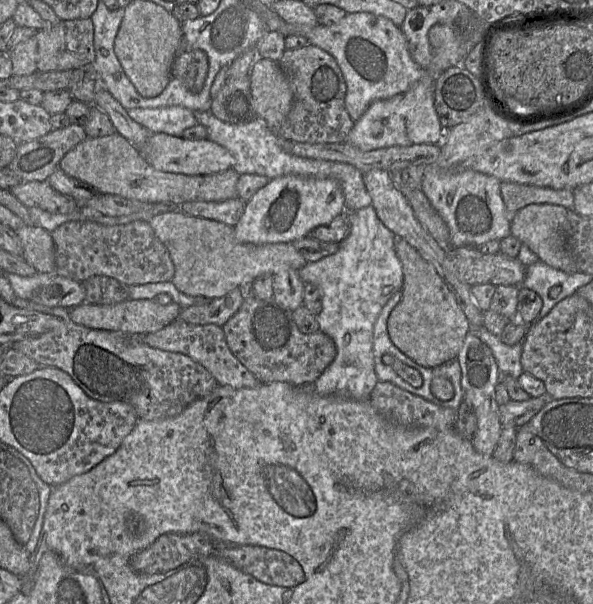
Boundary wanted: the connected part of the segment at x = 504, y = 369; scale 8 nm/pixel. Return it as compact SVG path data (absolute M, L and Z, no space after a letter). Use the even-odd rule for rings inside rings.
M471 326L470 332L476 334L491 348L501 375L508 374L517 378L524 373L520 361L522 354L521 342L515 345L507 345L501 341L500 337L491 334L484 326Z

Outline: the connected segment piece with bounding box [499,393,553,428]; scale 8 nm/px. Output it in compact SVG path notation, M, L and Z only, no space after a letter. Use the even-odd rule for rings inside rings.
M547 393L540 397L531 397L526 401L510 400L508 403L499 406L499 418L503 427L521 427L539 412L539 410L552 401L553 398Z

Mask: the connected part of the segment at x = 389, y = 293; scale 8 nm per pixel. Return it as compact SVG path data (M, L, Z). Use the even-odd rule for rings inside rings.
M372 205L348 212L351 232L339 243L338 251L321 260L307 263L299 270L299 276L305 284L314 284L320 289L322 310L317 315L319 331L333 339L337 350L335 359L315 380L314 389L322 396L338 395L354 400L366 400L378 383L374 368L374 325L387 301L403 287L403 268L396 253L396 242L402 237L395 235L382 223Z

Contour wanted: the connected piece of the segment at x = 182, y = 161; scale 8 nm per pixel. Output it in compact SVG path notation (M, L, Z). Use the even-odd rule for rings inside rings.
M165 133L151 134L148 141L138 148L142 157L156 170L185 175L210 175L234 166L232 154L223 146L209 140L188 140Z

